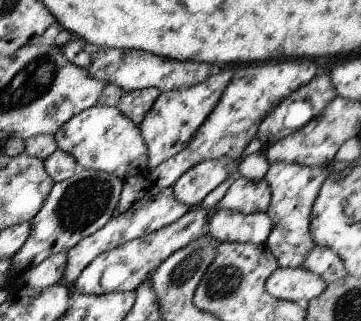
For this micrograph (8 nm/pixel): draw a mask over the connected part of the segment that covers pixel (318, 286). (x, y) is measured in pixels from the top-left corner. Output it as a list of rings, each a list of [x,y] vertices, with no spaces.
[[[279,268],[267,281],[268,292],[277,299],[297,302],[299,299],[305,301],[314,300],[319,297],[329,285],[320,275],[307,268]]]

